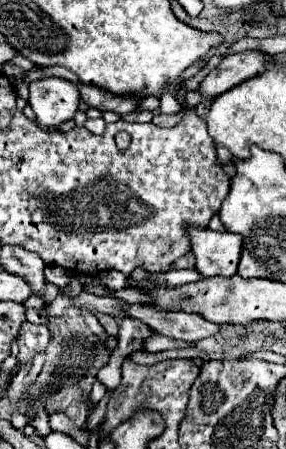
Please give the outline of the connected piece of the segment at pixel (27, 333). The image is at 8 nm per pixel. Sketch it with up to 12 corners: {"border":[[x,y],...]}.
{"border":[[23,322],[19,362],[45,352],[51,332],[45,324]]}

